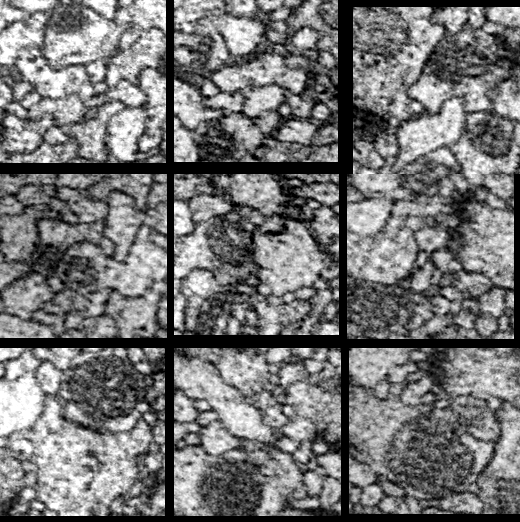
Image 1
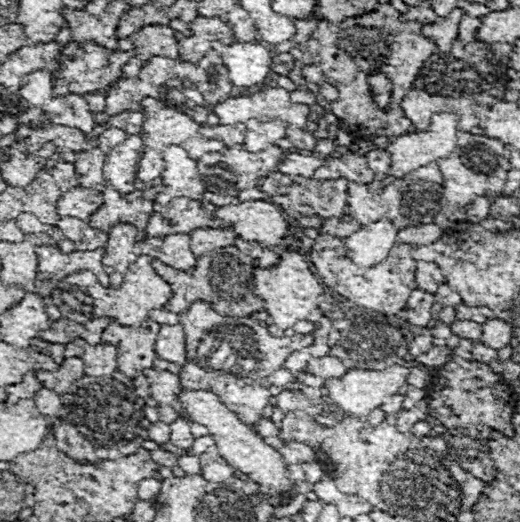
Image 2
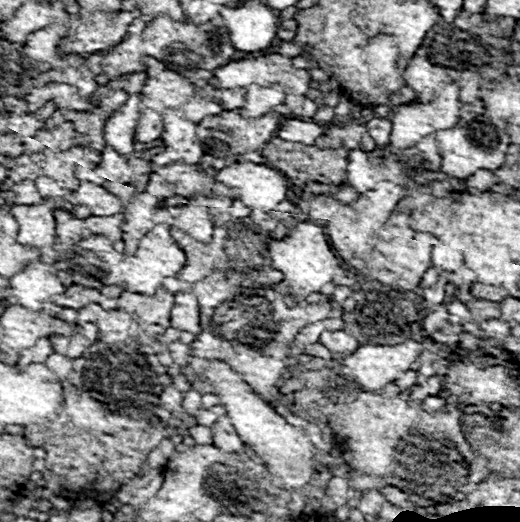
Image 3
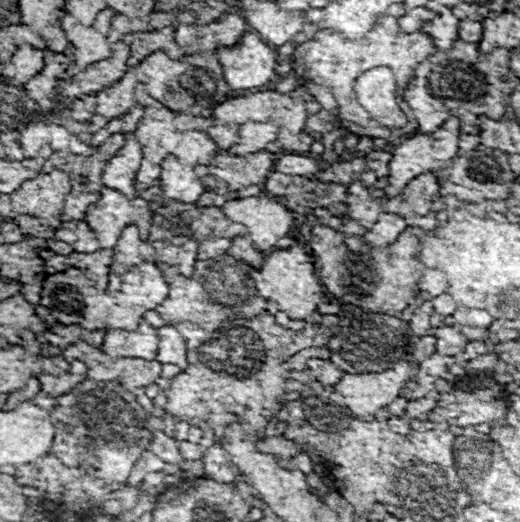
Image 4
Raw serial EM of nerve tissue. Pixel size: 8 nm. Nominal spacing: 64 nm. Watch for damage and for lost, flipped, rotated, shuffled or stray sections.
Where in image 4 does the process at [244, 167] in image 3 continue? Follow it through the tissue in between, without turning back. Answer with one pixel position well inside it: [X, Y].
[269, 221]

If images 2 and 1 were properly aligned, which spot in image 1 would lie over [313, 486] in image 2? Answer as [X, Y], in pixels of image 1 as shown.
[315, 460]

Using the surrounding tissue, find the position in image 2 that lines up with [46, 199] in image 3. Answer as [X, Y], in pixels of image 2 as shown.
[28, 236]

